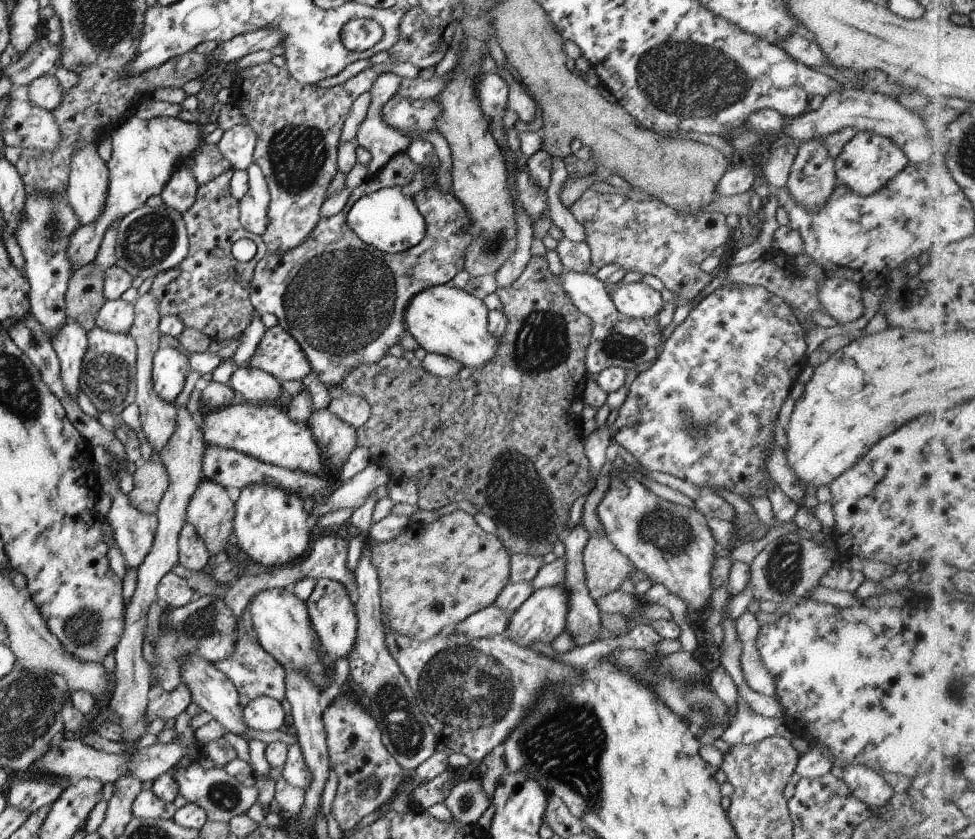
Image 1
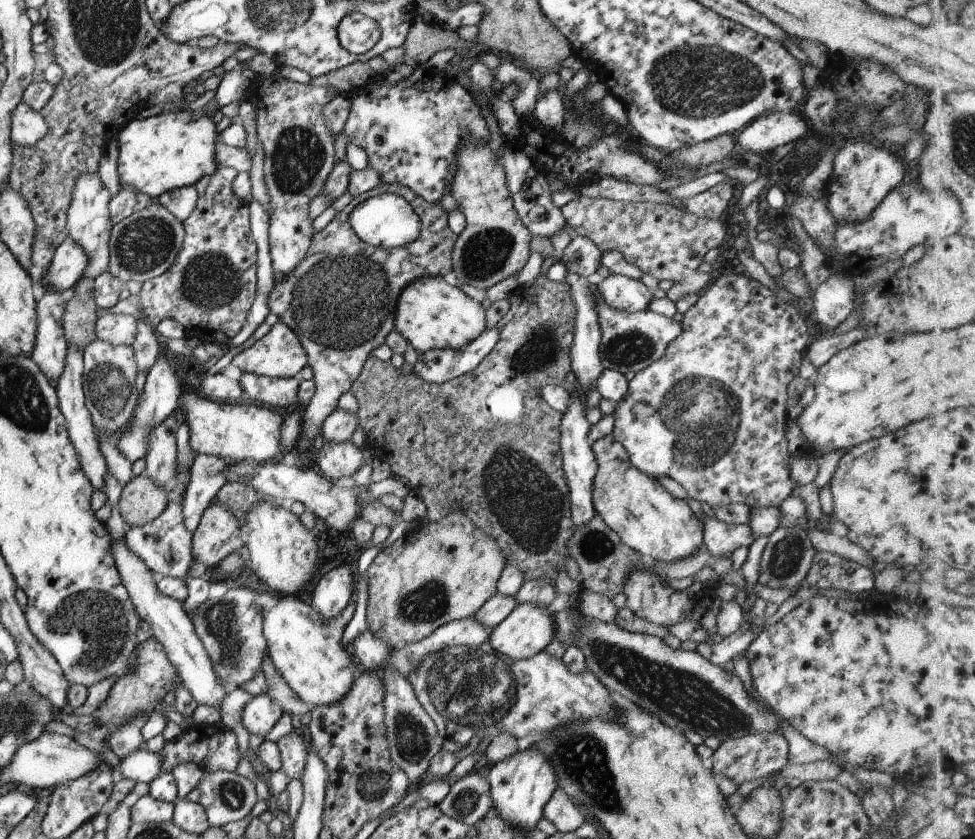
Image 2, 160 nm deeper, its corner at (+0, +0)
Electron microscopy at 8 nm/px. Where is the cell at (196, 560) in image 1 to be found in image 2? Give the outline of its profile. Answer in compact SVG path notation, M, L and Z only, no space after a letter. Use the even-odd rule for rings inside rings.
M194 456L181 502L183 526L189 534L195 532L203 510L213 501L221 486L226 484L228 464L225 459L215 456Z

